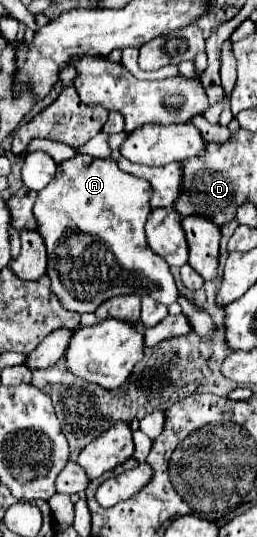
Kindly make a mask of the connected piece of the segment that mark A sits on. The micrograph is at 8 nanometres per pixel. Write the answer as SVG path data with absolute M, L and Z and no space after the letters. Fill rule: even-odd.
M74 156L58 164L54 180L46 186L46 190L40 190L36 196L34 218L38 222L38 234L44 238L48 252L48 276L52 280L50 292L60 300L62 308L86 314L94 312L94 308L102 302L122 294L148 294L164 306L170 306L180 298L168 264L150 250L144 236L146 216L152 210L148 204L150 196L150 184L122 172L114 160Z

